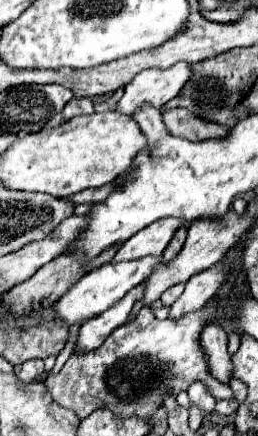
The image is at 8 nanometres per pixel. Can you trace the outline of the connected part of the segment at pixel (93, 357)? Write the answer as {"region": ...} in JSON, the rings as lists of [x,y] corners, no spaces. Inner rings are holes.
{"region":[[[213,300],[177,322],[169,318],[157,320],[153,310],[145,306],[135,322],[115,328],[97,350],[79,356],[73,354],[61,372],[47,376],[43,384],[59,406],[73,410],[79,418],[89,416],[99,406],[111,408],[119,416],[135,414],[139,418],[151,418],[167,394],[177,396],[181,390],[187,390],[193,380],[203,380],[215,398],[233,398],[227,384],[207,376],[207,364],[199,348],[201,330],[215,318],[217,306]]]}

